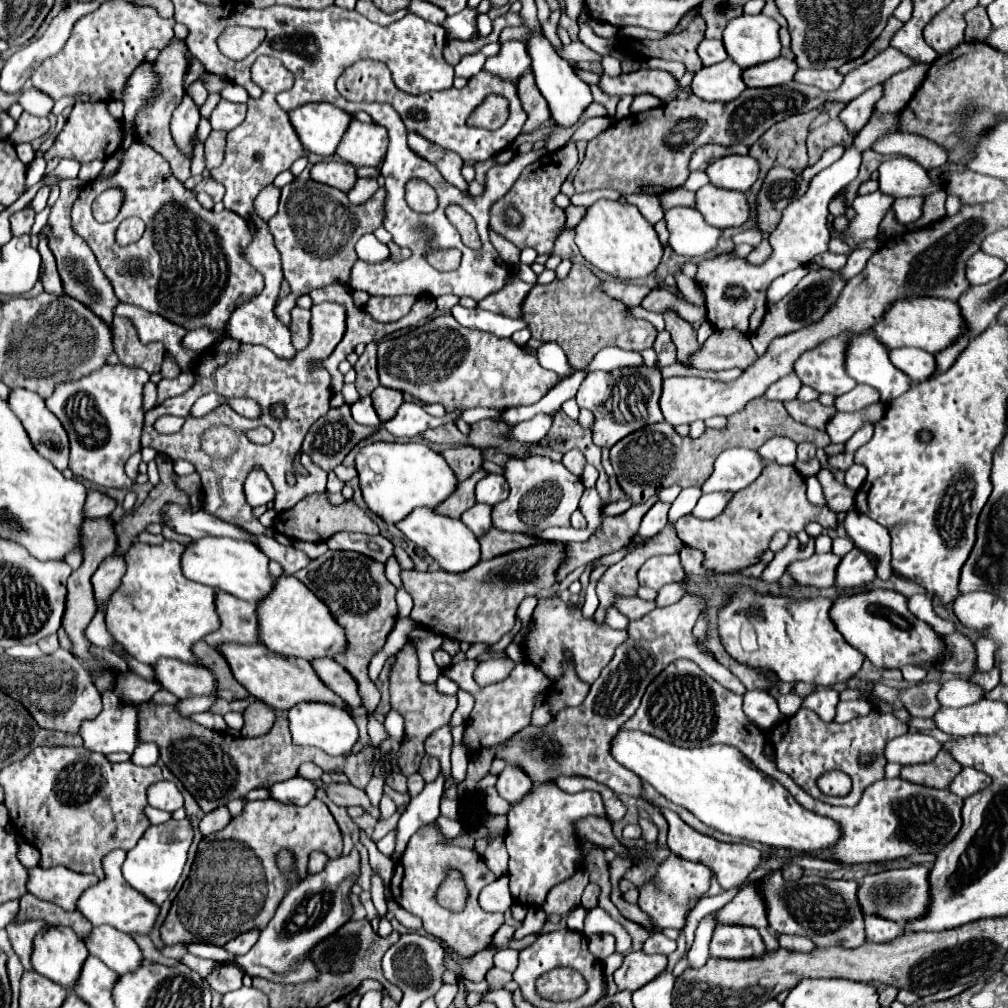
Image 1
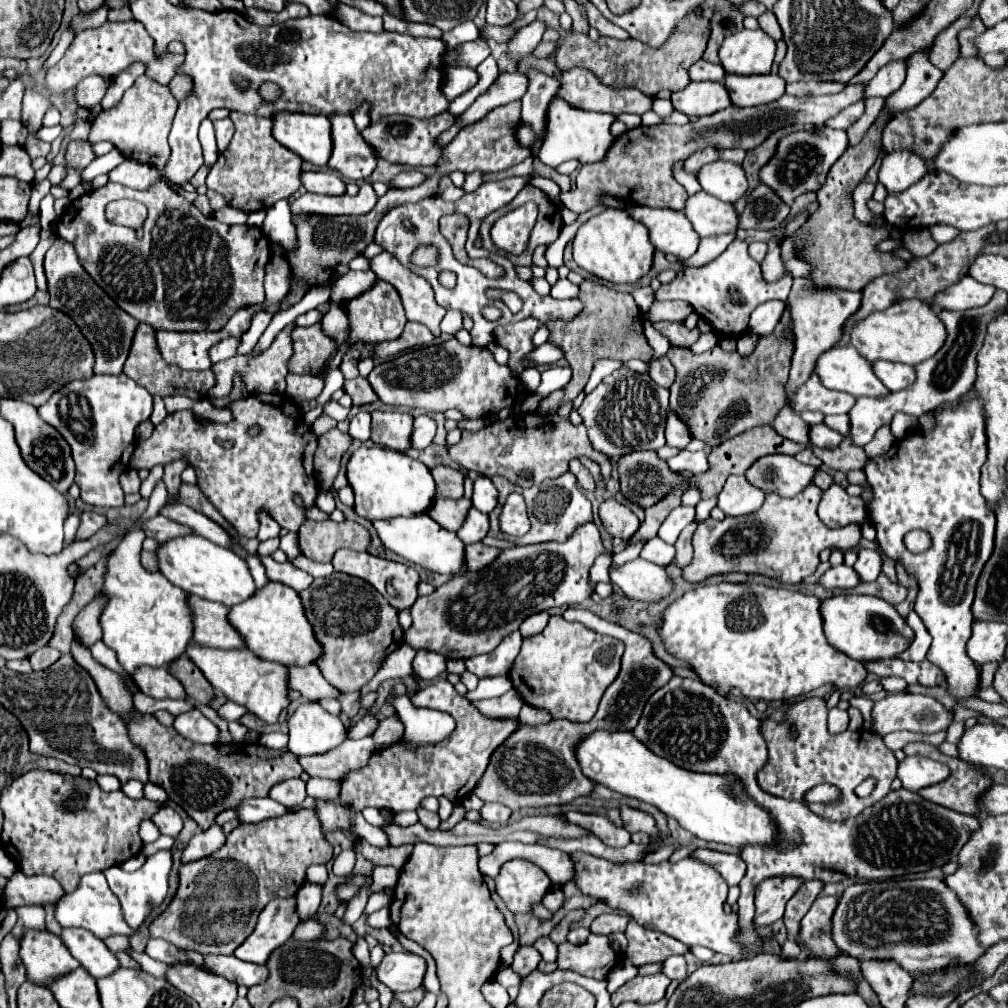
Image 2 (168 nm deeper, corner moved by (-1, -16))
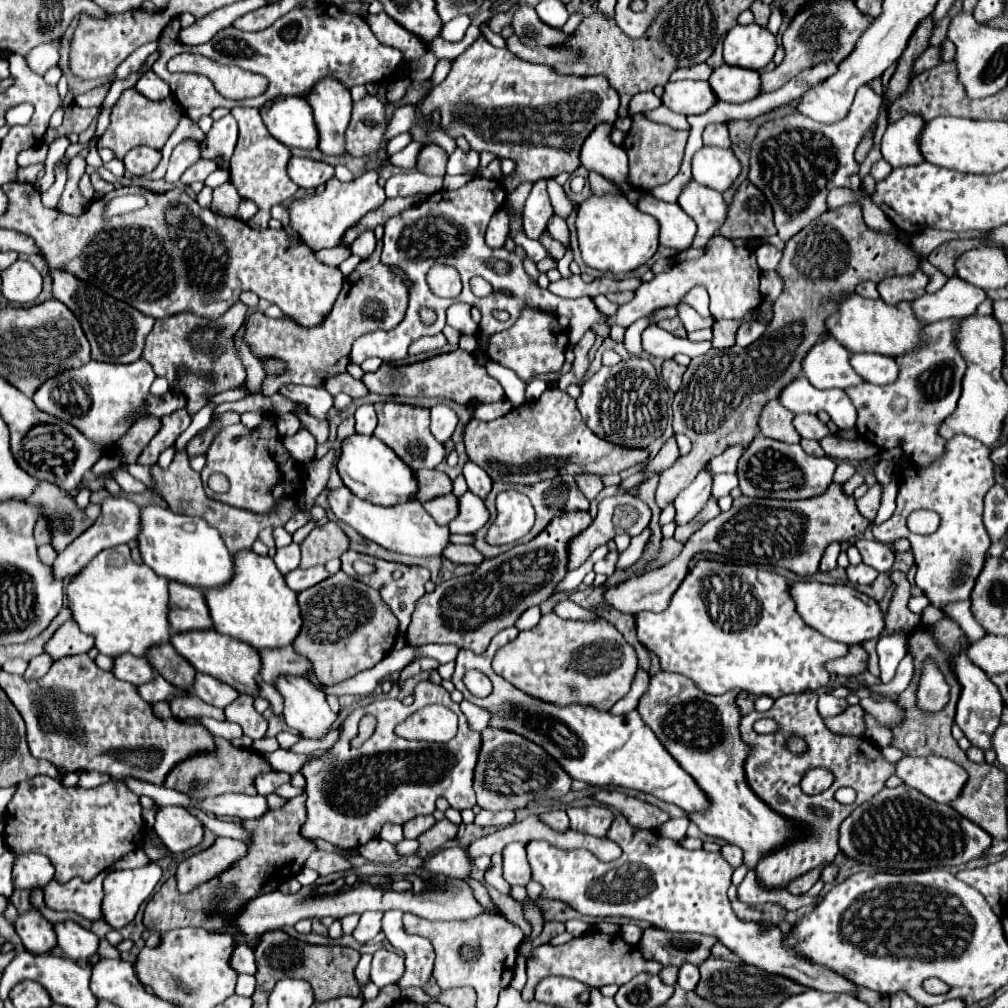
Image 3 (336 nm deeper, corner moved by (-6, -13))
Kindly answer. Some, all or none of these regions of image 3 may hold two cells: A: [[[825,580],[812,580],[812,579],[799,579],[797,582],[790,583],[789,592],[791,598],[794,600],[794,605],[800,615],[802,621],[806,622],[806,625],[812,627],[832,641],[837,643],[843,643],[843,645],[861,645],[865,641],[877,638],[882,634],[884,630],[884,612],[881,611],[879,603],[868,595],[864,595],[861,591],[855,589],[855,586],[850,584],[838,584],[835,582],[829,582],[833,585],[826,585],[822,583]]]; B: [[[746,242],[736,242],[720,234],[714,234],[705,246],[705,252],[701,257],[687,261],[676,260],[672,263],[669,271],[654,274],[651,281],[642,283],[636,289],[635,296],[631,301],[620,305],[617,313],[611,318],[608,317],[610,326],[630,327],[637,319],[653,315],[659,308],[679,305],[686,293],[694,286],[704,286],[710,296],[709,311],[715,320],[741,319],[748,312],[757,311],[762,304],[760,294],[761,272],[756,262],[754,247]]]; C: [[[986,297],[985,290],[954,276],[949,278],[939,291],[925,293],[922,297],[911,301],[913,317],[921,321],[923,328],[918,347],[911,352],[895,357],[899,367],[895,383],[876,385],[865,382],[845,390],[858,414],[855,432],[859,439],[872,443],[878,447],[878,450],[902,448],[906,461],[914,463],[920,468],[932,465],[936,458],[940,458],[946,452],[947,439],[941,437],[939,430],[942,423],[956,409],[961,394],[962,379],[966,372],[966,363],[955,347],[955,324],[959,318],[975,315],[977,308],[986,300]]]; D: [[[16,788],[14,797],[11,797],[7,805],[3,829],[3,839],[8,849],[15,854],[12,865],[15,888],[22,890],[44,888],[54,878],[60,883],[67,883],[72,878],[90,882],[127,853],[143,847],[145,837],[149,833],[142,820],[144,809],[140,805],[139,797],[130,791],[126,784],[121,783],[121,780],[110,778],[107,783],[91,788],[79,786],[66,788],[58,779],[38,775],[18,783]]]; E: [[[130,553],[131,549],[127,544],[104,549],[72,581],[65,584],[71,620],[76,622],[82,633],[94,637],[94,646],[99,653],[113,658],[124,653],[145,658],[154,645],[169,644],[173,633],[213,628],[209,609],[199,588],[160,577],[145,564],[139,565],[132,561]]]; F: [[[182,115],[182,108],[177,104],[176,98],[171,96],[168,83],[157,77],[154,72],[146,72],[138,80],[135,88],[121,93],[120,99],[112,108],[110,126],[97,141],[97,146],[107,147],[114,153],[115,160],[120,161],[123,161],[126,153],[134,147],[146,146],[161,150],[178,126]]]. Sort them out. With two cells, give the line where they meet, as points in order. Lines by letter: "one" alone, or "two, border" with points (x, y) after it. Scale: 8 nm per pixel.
A: one
B: one
C: two, border (958, 318), (937, 320), (923, 326)
D: two, border (15, 854), (36, 852), (44, 855), (53, 867), (55, 877)
E: two, border (169, 581), (167, 583), (167, 621), (171, 633)
F: two, border (135, 87), (139, 92), (151, 99), (161, 99), (167, 95), (170, 96)

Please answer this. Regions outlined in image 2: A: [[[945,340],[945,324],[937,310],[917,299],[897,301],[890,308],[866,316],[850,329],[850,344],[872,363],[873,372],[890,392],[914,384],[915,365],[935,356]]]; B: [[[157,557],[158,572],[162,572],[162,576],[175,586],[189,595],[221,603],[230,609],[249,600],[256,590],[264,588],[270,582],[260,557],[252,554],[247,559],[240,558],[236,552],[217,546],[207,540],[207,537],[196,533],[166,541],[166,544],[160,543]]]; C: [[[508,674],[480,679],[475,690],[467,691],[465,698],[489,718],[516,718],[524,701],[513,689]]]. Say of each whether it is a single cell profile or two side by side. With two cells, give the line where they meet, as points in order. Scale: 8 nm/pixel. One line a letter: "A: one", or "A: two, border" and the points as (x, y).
A: two, border (871, 362), (876, 359), (885, 359), (908, 363), (913, 367)
B: two, border (246, 559), (245, 561), (257, 589)
C: two, border (512, 688), (495, 697), (473, 699), (471, 701)

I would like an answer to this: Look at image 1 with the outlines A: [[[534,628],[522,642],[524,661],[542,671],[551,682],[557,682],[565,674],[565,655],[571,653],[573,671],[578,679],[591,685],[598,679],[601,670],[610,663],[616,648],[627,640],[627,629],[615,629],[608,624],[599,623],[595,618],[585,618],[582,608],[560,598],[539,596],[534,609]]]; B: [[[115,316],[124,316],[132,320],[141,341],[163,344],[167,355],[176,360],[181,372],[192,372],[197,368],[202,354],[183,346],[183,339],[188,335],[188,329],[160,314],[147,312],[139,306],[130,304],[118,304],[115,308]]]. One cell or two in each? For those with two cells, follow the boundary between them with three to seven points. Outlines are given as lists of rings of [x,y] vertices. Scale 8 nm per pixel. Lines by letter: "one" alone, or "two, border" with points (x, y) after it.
A: one
B: one

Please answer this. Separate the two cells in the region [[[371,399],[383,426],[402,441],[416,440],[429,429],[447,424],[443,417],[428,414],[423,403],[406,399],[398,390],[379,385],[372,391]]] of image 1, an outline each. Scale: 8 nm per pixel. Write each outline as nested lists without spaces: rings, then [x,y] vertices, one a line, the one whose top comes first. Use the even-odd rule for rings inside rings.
[[[382,385],[377,386],[377,388],[372,391],[371,399],[374,410],[382,424],[394,418],[396,411],[399,410],[401,404],[406,401],[403,392],[388,389]]]
[[[406,399],[396,411],[396,416],[383,423],[387,431],[399,440],[416,440],[420,435],[440,424],[447,424],[443,417],[434,418],[426,412],[423,403]]]

